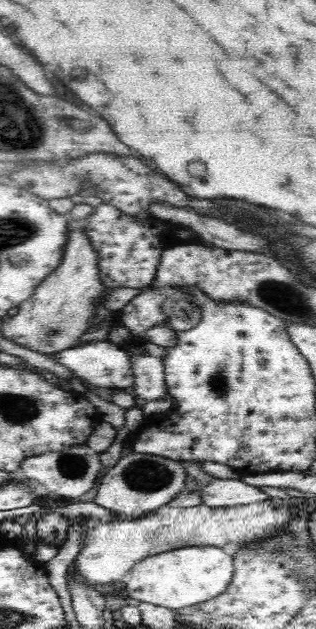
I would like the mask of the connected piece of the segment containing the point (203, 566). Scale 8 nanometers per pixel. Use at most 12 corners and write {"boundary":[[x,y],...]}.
{"boundary":[[188,546],[139,560],[130,598],[172,610],[222,594],[233,555]]}

